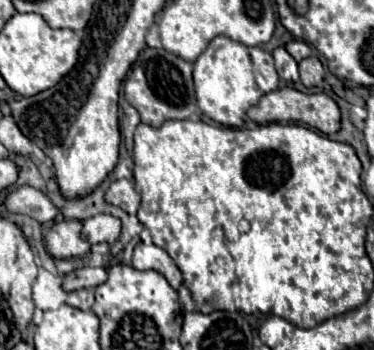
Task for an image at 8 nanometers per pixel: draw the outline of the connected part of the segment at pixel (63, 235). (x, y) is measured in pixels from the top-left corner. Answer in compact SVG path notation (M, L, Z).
M78 220L56 222L46 234L46 246L54 258L74 258L90 252L90 242L82 238L82 222Z

